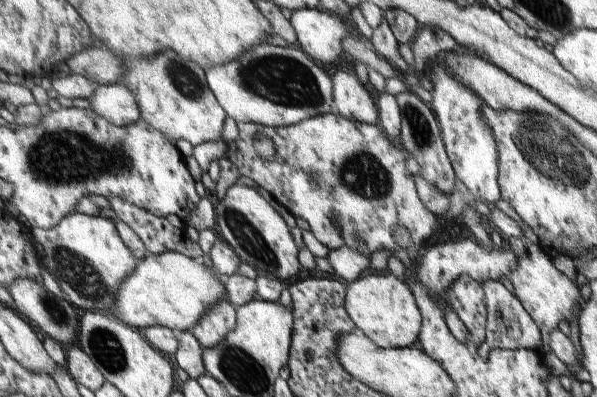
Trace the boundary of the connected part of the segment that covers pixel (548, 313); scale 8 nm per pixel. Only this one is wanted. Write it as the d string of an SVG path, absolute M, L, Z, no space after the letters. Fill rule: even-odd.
M511 238L509 244L503 242L503 246L507 250L511 250L517 256L517 266L507 274L507 280L513 286L513 292L517 296L517 300L521 302L521 306L525 306L525 312L531 316L531 320L539 326L539 332L543 336L543 346L545 352L551 352L547 340L549 340L549 332L557 328L559 320L571 320L571 308L577 304L579 300L579 286L575 282L571 282L569 278L565 278L551 262L551 254L543 250L543 246L537 242L529 242L525 244L521 238Z

